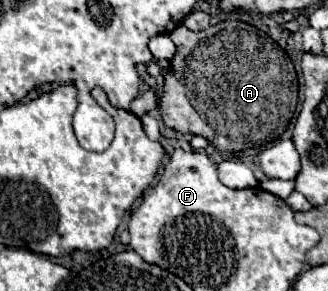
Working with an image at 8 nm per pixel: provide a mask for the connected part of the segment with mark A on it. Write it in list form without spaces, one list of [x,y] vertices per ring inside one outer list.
[[[222,20],[222,22],[212,24],[212,26],[208,26],[206,30],[200,30],[200,32],[192,32],[184,24],[180,24],[170,34],[170,38],[174,40],[178,50],[176,50],[176,56],[172,58],[172,62],[170,62],[170,70],[164,74],[164,94],[160,98],[160,114],[162,114],[164,124],[170,130],[176,130],[180,134],[202,136],[202,138],[212,142],[222,152],[240,152],[240,150],[248,150],[248,148],[256,148],[256,146],[266,146],[266,144],[278,140],[284,134],[284,130],[288,128],[288,124],[290,124],[290,120],[294,116],[296,104],[298,104],[298,76],[296,76],[294,64],[288,58],[288,54],[268,34],[264,34],[262,30],[258,30],[252,24],[246,24],[242,20]]]

